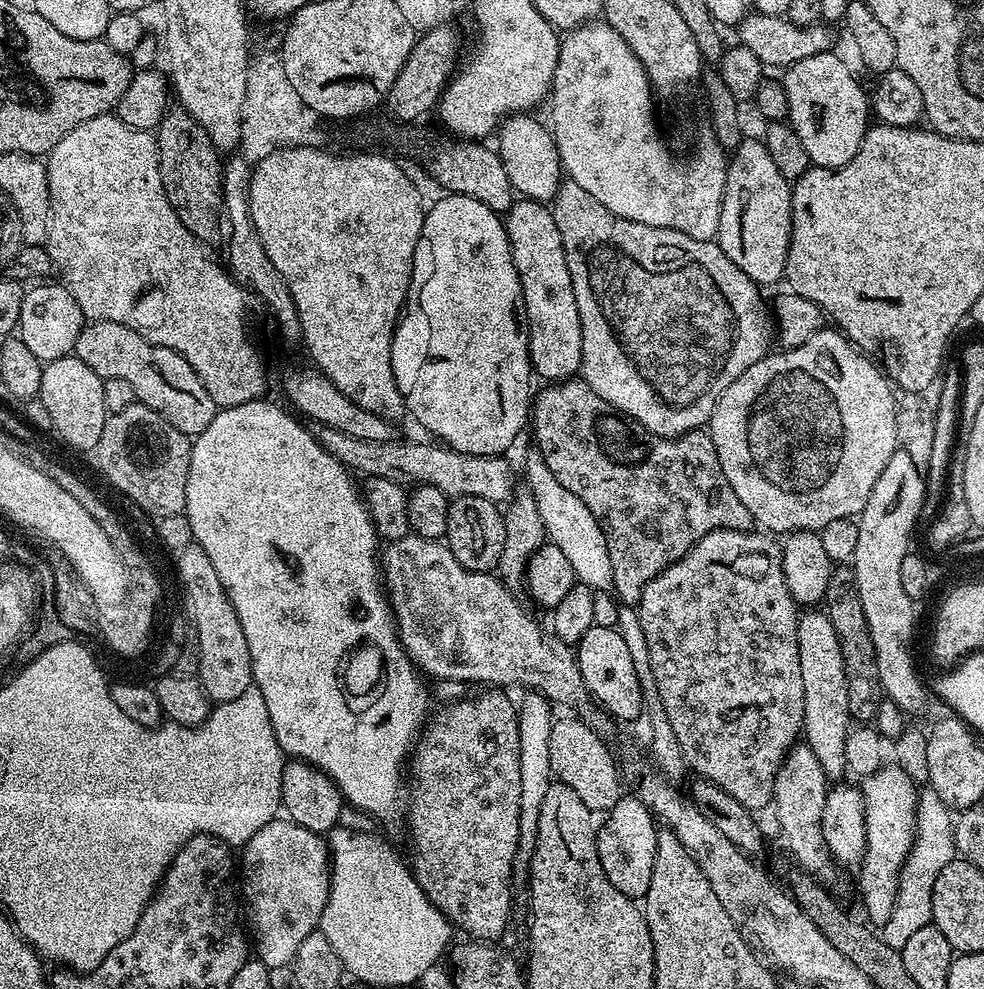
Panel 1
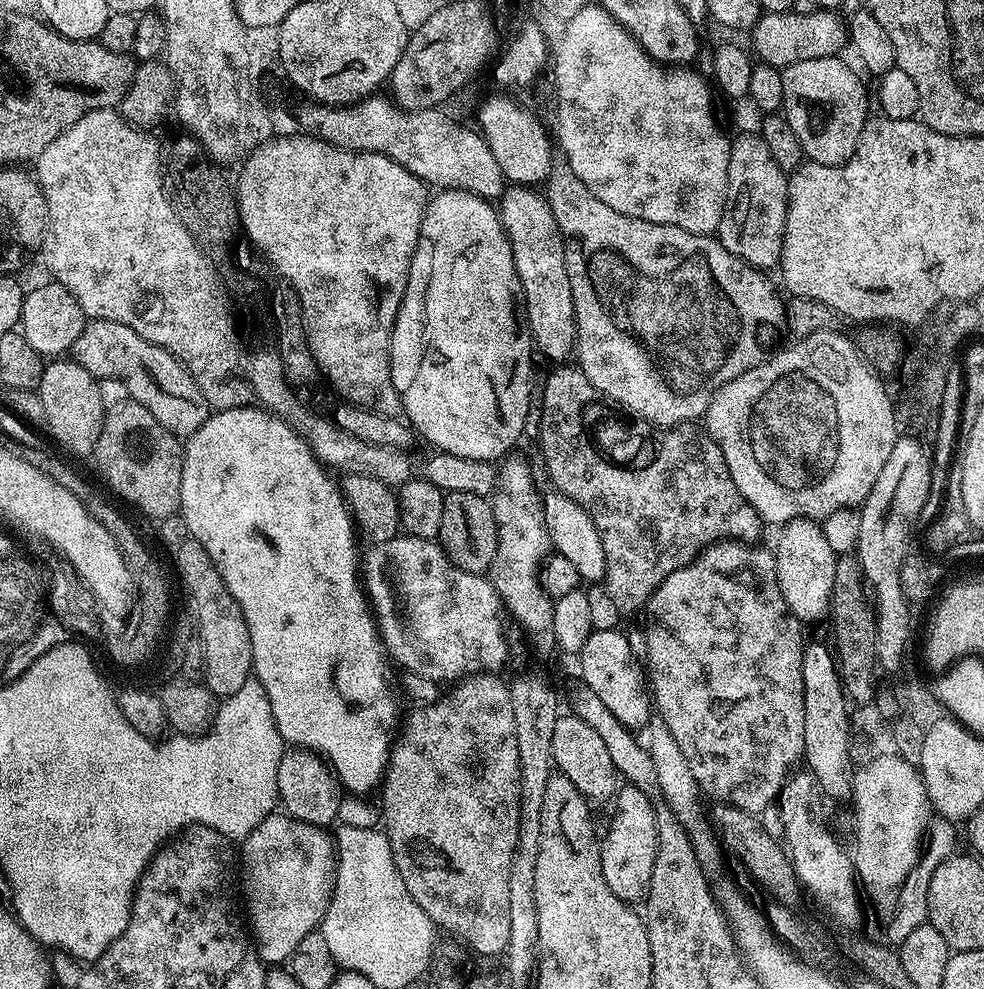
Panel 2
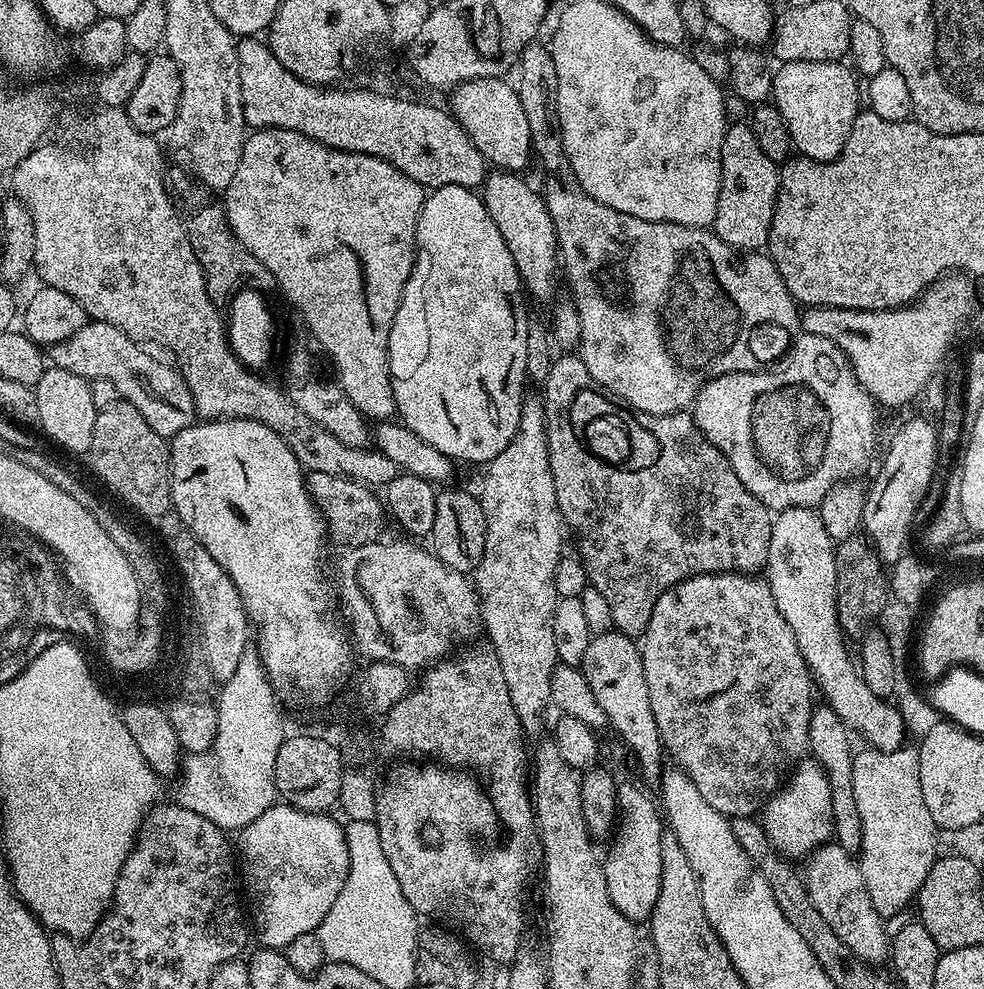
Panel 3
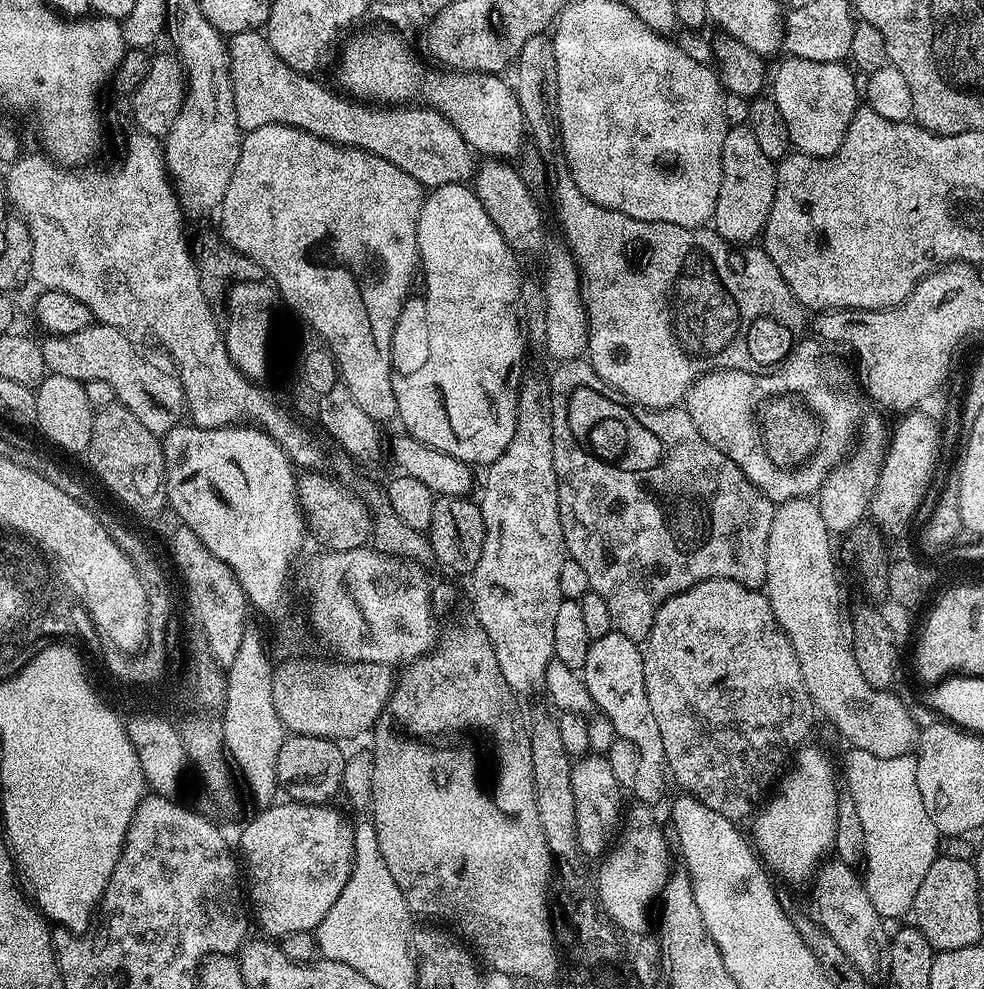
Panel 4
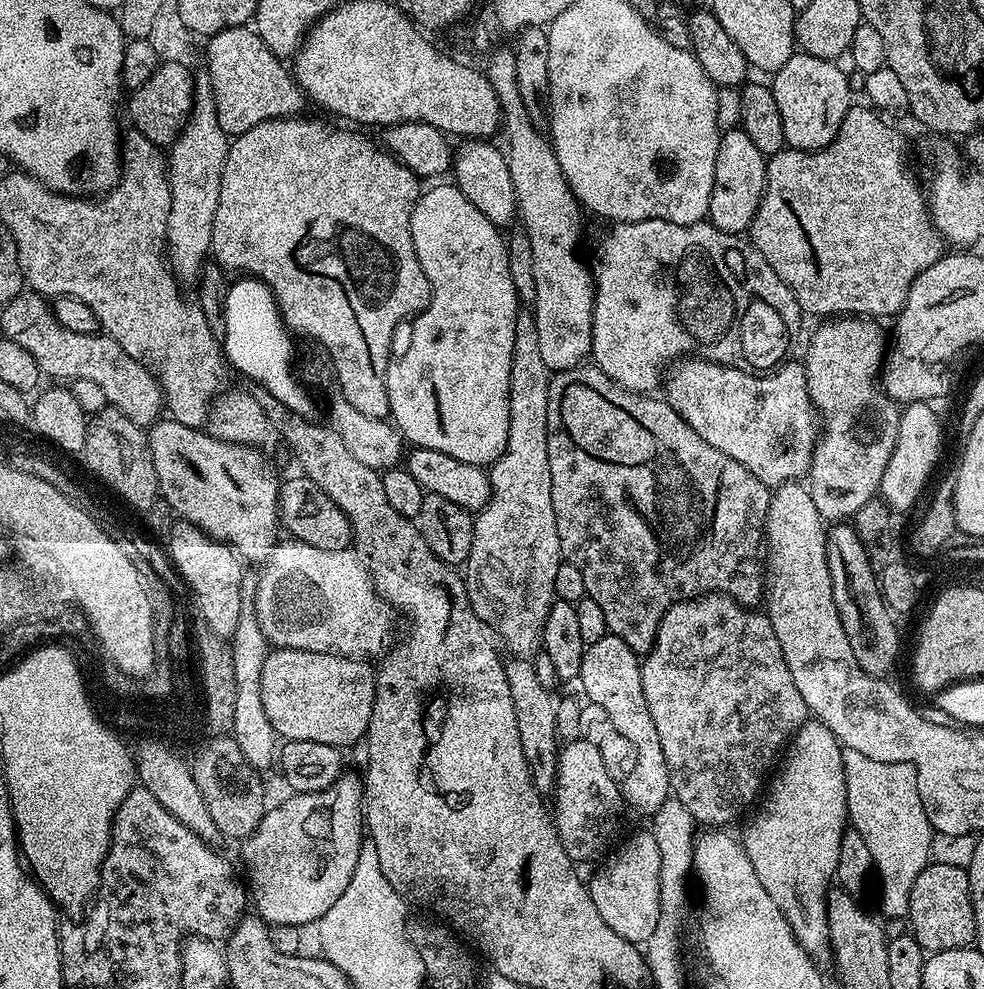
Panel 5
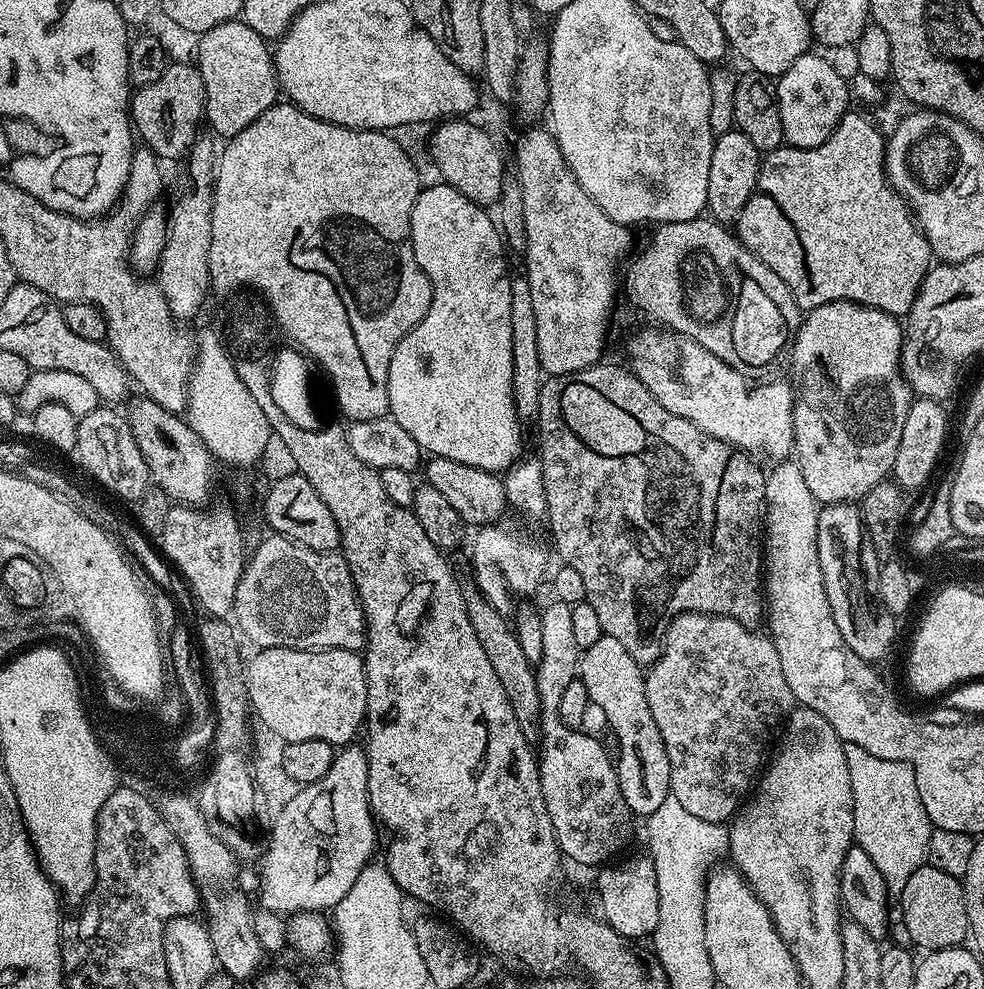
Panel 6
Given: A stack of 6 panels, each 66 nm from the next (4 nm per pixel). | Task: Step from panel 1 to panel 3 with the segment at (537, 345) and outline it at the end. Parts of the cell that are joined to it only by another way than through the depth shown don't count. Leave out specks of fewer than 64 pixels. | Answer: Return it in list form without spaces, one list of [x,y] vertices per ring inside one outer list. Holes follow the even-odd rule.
[[[492,170],[487,173],[482,185],[482,199],[490,218],[494,218],[494,226],[498,226],[498,234],[502,234],[502,242],[506,242],[506,250],[514,258],[514,266],[518,266],[521,285],[527,295],[536,300],[548,300],[556,292],[556,268],[558,272],[558,245],[554,222],[544,205],[544,197],[524,181],[523,175]]]

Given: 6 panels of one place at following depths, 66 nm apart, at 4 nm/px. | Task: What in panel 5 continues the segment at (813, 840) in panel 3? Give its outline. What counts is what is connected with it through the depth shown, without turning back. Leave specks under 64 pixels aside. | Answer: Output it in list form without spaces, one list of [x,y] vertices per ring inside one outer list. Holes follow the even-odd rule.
[[[805,720],[804,725],[788,741],[779,765],[780,773],[778,768],[771,777],[758,807],[751,813],[752,821],[745,826],[744,836],[742,835],[746,858],[750,858],[762,886],[766,886],[766,894],[770,894],[774,902],[778,902],[792,933],[796,935],[796,941],[802,946],[802,950],[806,950],[808,957],[820,966],[832,960],[832,943],[828,929],[828,893],[836,880],[838,850],[842,850],[842,838],[850,824],[843,753],[844,748],[840,741],[821,720]]]

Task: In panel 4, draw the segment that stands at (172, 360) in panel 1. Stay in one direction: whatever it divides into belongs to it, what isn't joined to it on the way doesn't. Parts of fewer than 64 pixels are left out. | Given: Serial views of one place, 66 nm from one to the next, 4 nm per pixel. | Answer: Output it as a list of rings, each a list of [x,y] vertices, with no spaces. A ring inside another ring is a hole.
[[[93,322],[86,330],[78,330],[78,334],[48,336],[40,349],[51,374],[66,374],[66,378],[81,382],[110,382],[110,390],[114,390],[119,404],[130,410],[130,414],[134,414],[146,430],[162,438],[183,421],[180,419],[185,419],[184,387],[169,369],[168,373],[166,369],[143,360],[139,350],[131,343],[135,344],[128,333],[120,332],[114,326]]]

